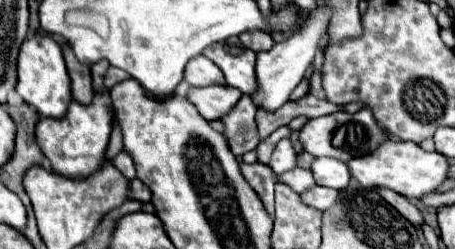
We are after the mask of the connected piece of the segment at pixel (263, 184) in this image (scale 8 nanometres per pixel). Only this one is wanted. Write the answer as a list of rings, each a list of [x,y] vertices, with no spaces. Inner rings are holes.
[[[240,163],[240,173],[248,181],[248,185],[258,193],[260,201],[264,201],[264,209],[268,209],[268,215],[274,219],[274,183],[276,175],[268,165],[262,163]]]

